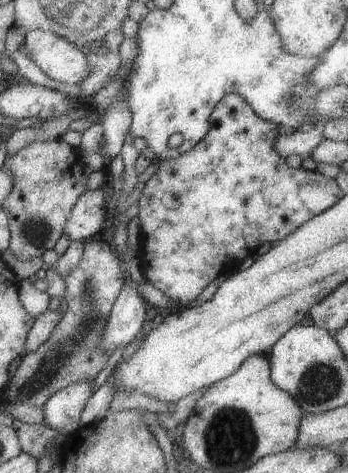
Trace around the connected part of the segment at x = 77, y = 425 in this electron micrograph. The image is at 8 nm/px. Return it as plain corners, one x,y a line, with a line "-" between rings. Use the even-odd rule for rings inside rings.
77,382
63,388
62,390
54,393
44,403
44,420
49,429
59,431
63,436
73,434
75,430
79,430
82,427
81,416
88,399
92,396
92,383
93,382

